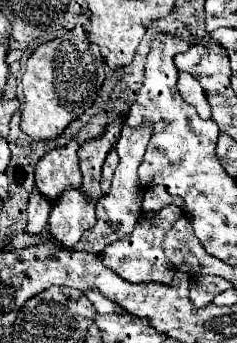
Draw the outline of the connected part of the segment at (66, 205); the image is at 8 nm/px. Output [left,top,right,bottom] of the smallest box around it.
[50,187,96,247]

